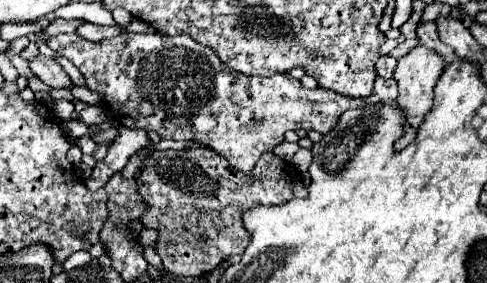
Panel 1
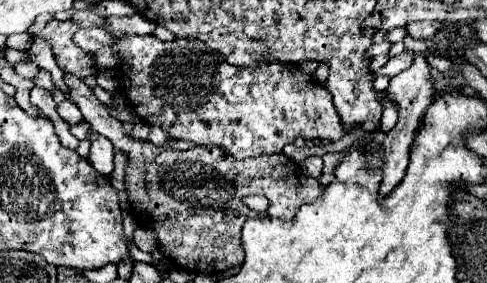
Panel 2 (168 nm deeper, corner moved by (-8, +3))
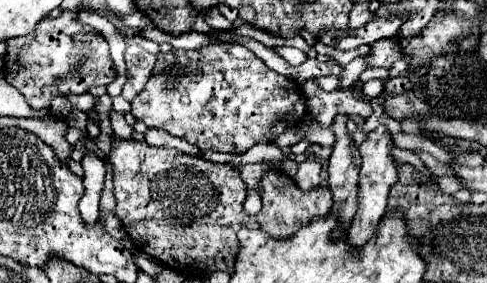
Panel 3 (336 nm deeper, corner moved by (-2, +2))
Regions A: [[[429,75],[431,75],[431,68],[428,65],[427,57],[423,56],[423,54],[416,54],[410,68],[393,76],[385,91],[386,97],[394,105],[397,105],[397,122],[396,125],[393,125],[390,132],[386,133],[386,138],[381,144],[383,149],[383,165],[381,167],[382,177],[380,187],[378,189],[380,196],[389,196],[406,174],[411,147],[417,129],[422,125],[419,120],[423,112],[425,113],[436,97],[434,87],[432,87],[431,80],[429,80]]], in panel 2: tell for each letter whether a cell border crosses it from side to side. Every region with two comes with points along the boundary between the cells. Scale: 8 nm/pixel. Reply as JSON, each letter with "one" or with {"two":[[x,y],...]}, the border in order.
{"A":"one"}

